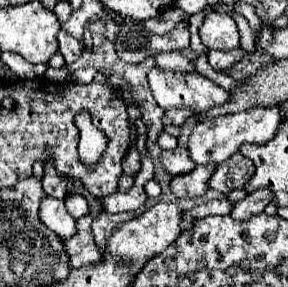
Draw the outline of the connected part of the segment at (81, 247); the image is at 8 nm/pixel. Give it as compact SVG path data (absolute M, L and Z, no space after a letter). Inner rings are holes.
M94 196L86 198L90 212L77 220L77 232L65 240L65 252L69 256L71 268L81 268L87 264L101 262L101 250L97 248L91 231L92 222L97 214L103 212L101 202Z

